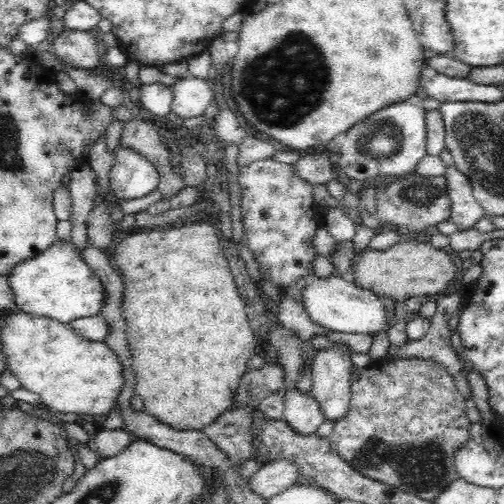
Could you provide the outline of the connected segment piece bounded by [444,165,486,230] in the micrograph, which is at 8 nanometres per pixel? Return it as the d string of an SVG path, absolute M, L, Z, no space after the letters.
M454 165L444 172L448 181L446 192L450 199L450 218L458 230L470 230L474 222L478 222L486 214L473 195L472 185L466 175L462 174Z

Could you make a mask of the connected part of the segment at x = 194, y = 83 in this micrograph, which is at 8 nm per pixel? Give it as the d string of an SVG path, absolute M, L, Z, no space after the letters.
M188 75L178 79L172 85L174 99L171 112L181 121L184 118L199 117L204 113L208 104L214 102L213 90L208 85L208 80L202 80Z

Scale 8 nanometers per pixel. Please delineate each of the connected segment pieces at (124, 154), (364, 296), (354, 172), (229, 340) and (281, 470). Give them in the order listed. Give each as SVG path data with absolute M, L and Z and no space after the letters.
M120 144L112 156L116 163L110 169L109 182L119 199L134 200L156 190L159 185L157 168L140 152Z
M336 274L326 278L311 277L303 289L302 299L303 309L313 323L328 331L374 336L391 328L387 322L386 308L379 296Z
M398 101L357 122L346 131L346 137L340 143L339 155L335 159L339 173L365 182L380 176L401 179L404 174L413 172L427 154L425 111L407 101Z
M199 221L185 223L177 226L167 226L164 231L152 230L150 233L132 233L113 247L114 260L118 265L119 275L123 282L122 312L126 318L126 339L130 352L132 352L132 371L136 376L134 392L144 400L143 411L146 415L153 416L159 422L170 426L175 430L203 431L211 426L225 410L230 409L234 402L234 390L238 388L238 382L244 374L249 372L248 361L255 355L256 341L254 332L249 326L245 303L240 298L234 277L230 273L228 261L224 257L221 244L217 237L217 231L208 223Z
M290 460L262 461L258 472L246 483L254 493L263 496L266 500L284 489L296 485L298 476L300 476L300 471Z

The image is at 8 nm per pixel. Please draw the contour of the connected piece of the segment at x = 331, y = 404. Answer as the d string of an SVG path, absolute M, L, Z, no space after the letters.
M332 345L322 351L318 351L314 358L309 395L318 401L320 409L324 413L325 424L333 422L333 425L335 425L348 412L351 401L350 384L353 366L349 350L346 347L338 347L338 345Z

